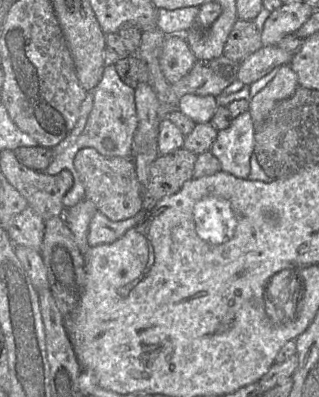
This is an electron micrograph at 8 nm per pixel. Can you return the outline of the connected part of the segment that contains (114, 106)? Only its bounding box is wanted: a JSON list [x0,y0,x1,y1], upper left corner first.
[44,65,138,208]

